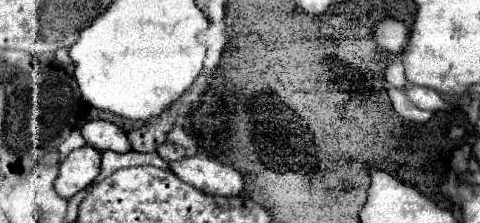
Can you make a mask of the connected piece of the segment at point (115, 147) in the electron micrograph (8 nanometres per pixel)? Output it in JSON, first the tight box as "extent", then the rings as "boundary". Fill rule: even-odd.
{"extent":[82,119,132,153],"boundary":[[[102,119],[88,121],[82,127],[82,137],[86,139],[88,145],[92,145],[98,151],[110,149],[116,153],[128,153],[132,149],[126,133],[118,125],[110,121],[102,121]]]}

